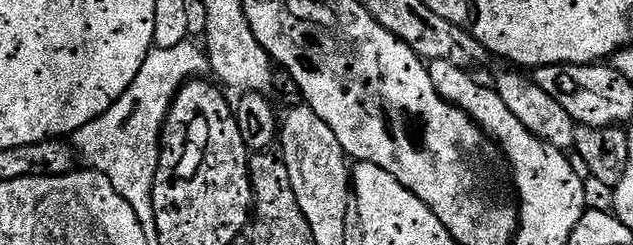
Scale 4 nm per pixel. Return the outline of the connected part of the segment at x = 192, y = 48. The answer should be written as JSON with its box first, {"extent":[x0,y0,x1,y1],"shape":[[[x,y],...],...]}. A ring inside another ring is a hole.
{"extent":[72,42,210,214],"shape":[[[193,42],[172,46],[172,50],[153,47],[128,91],[104,115],[97,116],[74,133],[72,144],[77,155],[81,159],[83,156],[93,171],[106,176],[116,194],[120,194],[134,212],[150,214],[154,211],[154,183],[162,157],[162,129],[166,126],[170,107],[174,105],[174,97],[193,81],[190,80],[193,76],[210,71],[205,51]]]}

